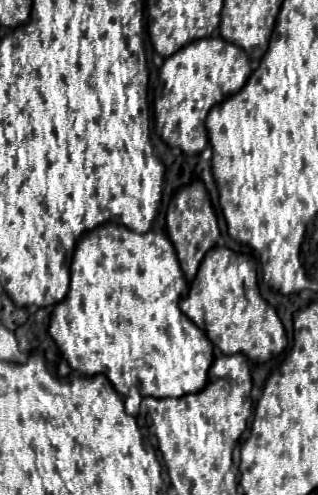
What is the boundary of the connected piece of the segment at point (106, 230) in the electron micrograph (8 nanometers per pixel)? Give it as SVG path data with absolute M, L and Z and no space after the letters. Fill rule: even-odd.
M105 224L77 242L71 260L71 286L67 298L53 308L49 334L69 366L83 376L105 374L115 390L123 396L123 388L139 388L139 394L153 398L181 398L181 394L197 394L205 388L209 366L213 364L213 344L179 308L189 286L181 274L173 244L165 234L137 234L119 224Z

